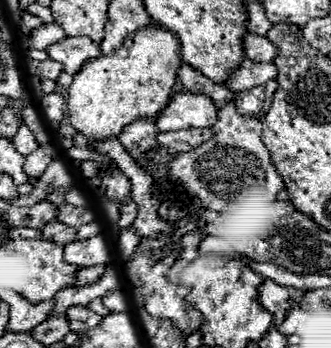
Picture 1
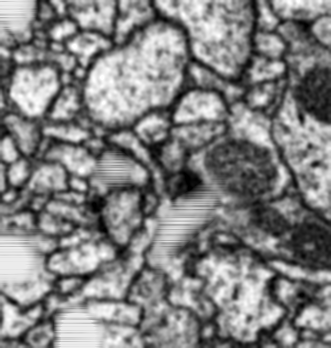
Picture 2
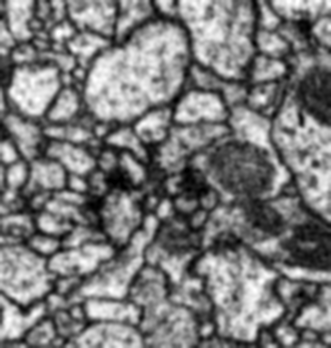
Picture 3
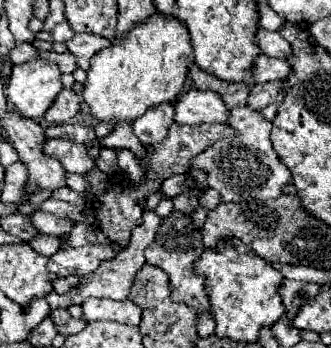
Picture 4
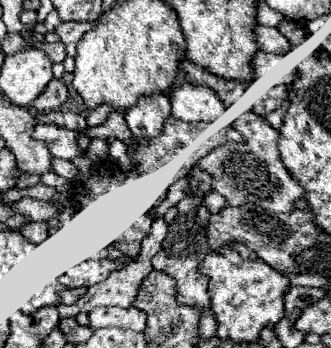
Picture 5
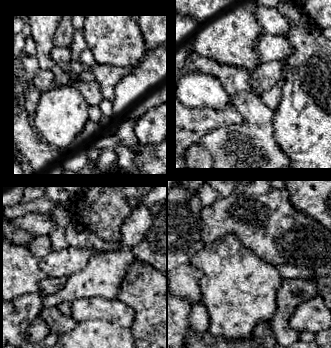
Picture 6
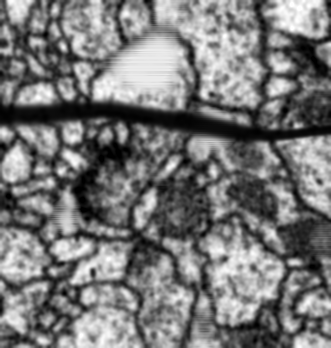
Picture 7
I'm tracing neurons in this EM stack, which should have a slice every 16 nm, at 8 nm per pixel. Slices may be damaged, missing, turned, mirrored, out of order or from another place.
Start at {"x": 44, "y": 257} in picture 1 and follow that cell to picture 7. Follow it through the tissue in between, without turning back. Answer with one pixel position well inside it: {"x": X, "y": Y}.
{"x": 18, "y": 255}

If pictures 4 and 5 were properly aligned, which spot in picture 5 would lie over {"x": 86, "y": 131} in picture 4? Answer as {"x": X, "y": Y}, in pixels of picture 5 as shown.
{"x": 76, "y": 120}

